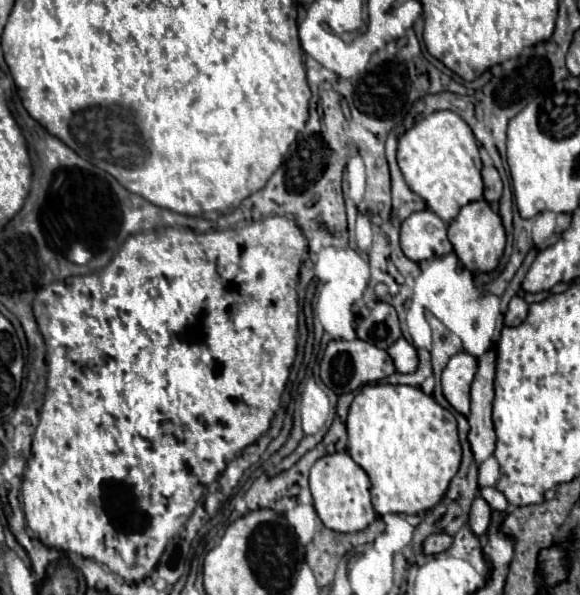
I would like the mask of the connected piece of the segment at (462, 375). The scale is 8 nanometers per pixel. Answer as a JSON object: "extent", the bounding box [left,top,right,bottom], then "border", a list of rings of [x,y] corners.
{"extent":[441,353,477,415],"border":[[[457,353],[451,357],[441,375],[445,399],[463,415],[469,413],[469,387],[477,371],[477,359],[469,353]]]}

